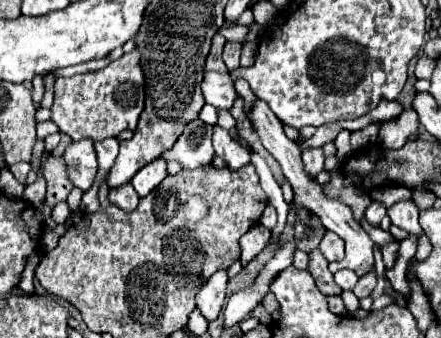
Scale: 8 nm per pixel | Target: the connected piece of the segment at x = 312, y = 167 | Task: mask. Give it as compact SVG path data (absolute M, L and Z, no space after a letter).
M309 147L303 151L303 165L305 165L307 173L311 173L313 177L323 169L323 159L325 159L325 153L321 147L317 147L317 149Z

